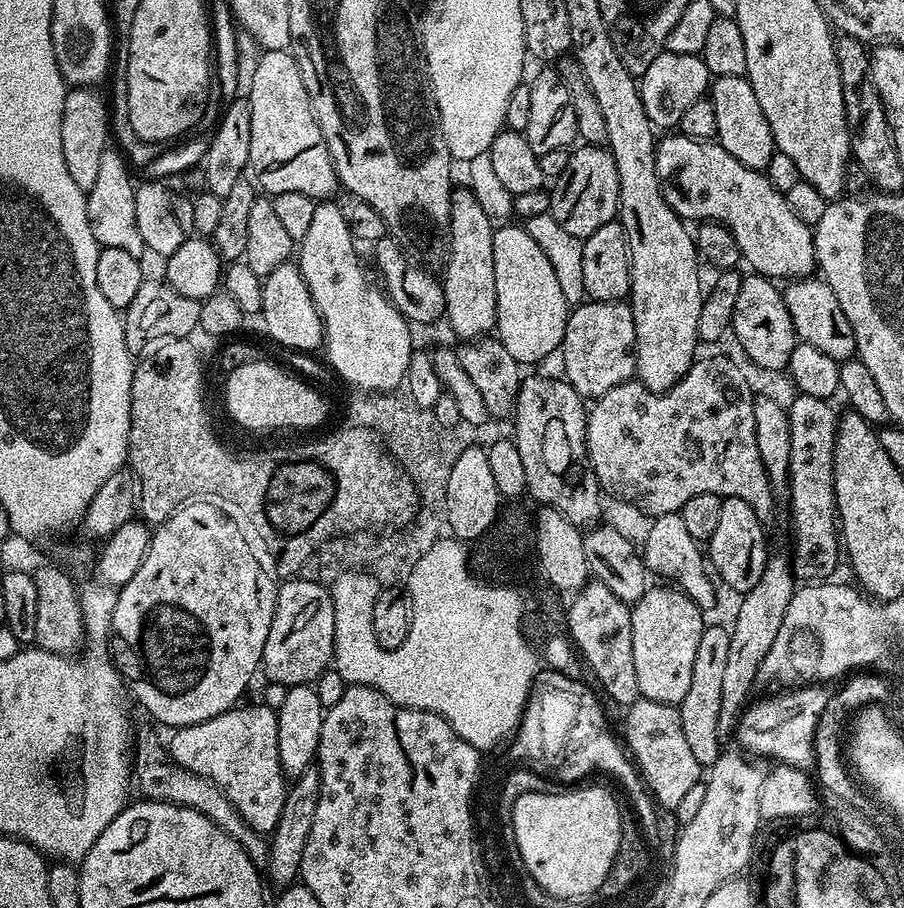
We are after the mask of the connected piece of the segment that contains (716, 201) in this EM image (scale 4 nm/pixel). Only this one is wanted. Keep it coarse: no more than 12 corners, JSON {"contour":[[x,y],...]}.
{"contour":[[664,134],[656,169],[685,222],[727,224],[769,278],[817,267],[813,229],[719,142]]}

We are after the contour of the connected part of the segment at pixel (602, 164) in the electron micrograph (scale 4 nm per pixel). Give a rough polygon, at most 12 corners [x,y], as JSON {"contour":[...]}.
{"contour":[[585,143],[550,188],[550,214],[586,239],[620,211],[618,166]]}

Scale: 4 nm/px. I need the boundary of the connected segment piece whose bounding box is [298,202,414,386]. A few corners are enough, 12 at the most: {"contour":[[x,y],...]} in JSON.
{"contour":[[344,208],[298,242],[327,363],[404,384],[409,321],[368,281]]}

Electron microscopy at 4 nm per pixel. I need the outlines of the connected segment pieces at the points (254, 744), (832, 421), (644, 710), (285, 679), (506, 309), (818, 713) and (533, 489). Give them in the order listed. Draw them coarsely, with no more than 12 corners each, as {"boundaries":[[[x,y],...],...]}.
{"boundaries":[[[237,706],[166,748],[244,827],[282,803],[276,709]],[[803,394],[788,413],[792,570],[842,560],[834,488],[838,412]],[[627,705],[626,748],[655,795],[675,806],[702,780],[679,707]],[[319,579],[277,587],[262,672],[310,684],[333,667],[334,602]],[[497,227],[495,335],[521,366],[563,345],[570,306],[527,227]],[[801,685],[740,713],[752,754],[811,769],[832,695]],[[528,375],[514,405],[527,495],[592,526],[586,404],[567,379]]]}

